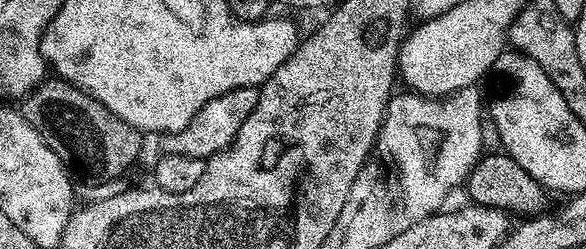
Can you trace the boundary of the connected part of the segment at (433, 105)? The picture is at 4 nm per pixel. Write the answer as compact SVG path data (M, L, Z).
M475 86L467 87L442 98L428 98L403 90L400 96L398 93L388 100L383 122L379 126L377 148L378 151L391 156L391 164L395 167L393 176L399 179L399 184L403 184L403 196L415 196L420 202L439 200L450 188L455 188L458 184L460 187L464 183L466 176L485 150L485 100L479 97L478 90Z

